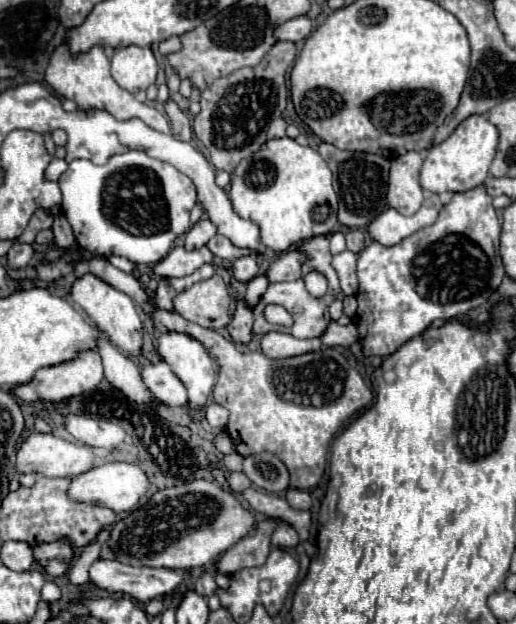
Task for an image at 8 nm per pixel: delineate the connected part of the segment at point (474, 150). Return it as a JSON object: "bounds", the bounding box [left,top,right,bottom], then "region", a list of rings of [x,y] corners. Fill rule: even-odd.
{"bounds":[420,115,498,193],"region":[[[470,115],[464,119],[454,133],[442,141],[440,145],[432,147],[424,159],[424,167],[420,171],[420,185],[424,191],[430,193],[460,193],[480,187],[488,177],[490,163],[494,159],[498,145],[498,129],[488,121],[486,115]]]}

